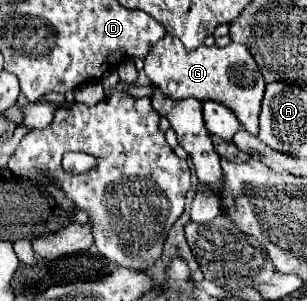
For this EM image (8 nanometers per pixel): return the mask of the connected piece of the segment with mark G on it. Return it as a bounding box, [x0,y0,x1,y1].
[144,34,266,136]

